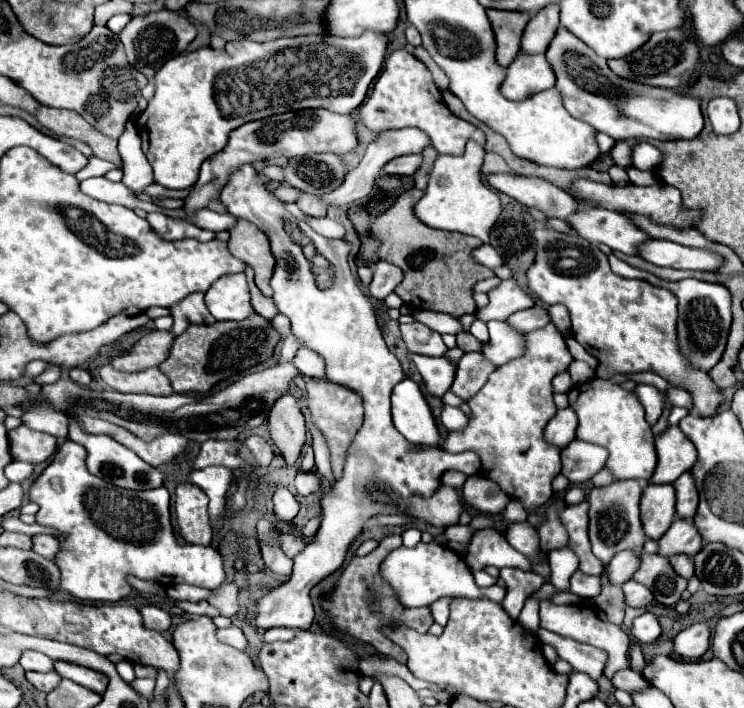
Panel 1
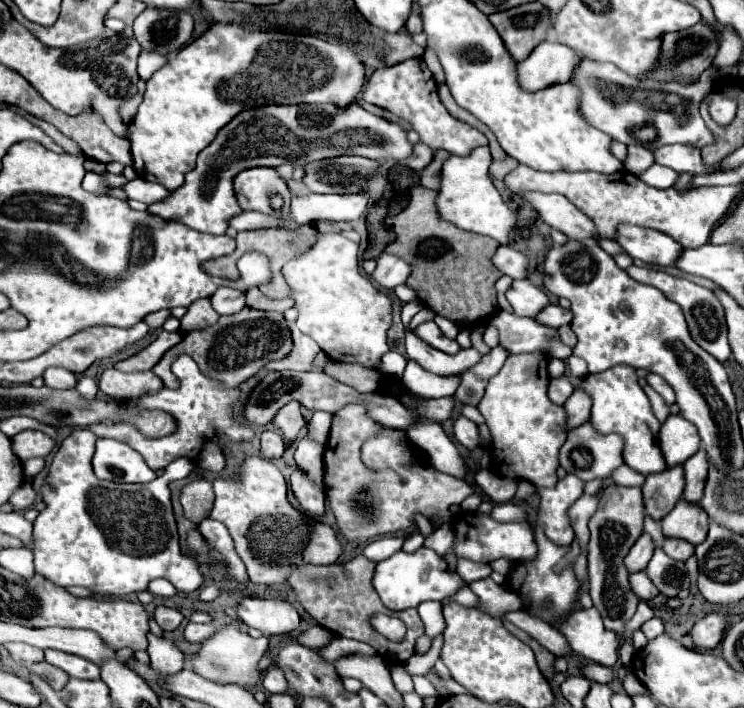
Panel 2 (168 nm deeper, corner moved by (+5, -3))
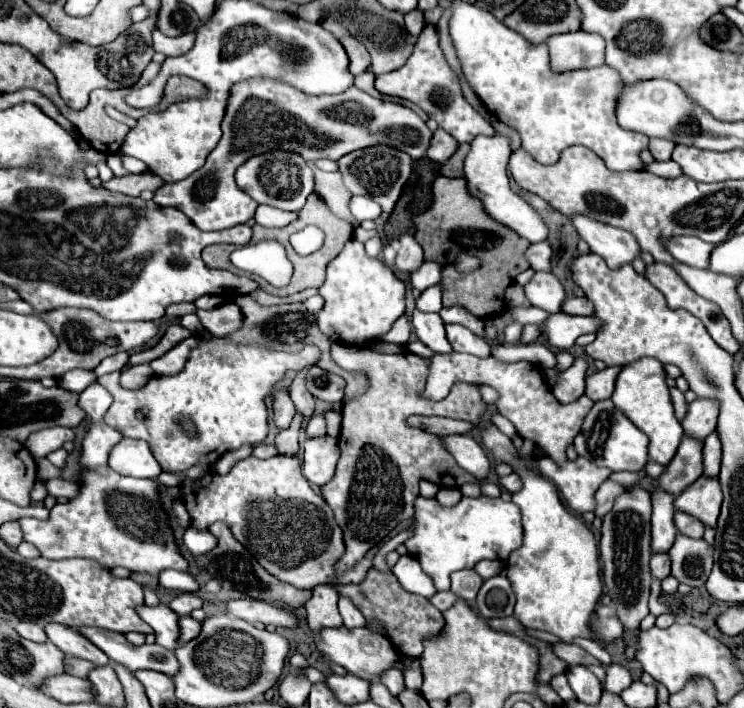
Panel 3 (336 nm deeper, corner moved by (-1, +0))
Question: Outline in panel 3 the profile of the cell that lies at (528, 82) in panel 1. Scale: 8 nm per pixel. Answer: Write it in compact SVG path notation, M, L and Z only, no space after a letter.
M585 30L557 34L547 40L553 70L581 70L605 64L605 40Z

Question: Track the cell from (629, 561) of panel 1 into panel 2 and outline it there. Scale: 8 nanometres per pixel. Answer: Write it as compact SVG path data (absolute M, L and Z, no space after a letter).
M643 533L639 537L639 541L629 549L627 557L623 559L625 567L629 573L637 573L637 571L643 571L647 567L647 561L651 559L651 553L653 553L655 545L651 541L651 537L647 533Z

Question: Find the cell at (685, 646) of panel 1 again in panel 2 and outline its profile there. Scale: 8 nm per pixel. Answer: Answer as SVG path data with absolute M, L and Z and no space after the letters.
M711 613L711 615L703 617L701 621L697 621L695 627L691 629L691 639L693 639L695 649L699 649L699 651L713 649L723 637L725 625L727 625L725 617L717 615L717 613Z

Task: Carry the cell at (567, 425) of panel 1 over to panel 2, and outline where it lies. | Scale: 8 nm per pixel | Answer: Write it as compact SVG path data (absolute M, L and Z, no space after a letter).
M573 391L573 395L569 397L569 401L563 405L565 413L567 413L567 431L583 425L585 421L589 421L589 409L591 409L591 399L587 397L587 393L579 393Z

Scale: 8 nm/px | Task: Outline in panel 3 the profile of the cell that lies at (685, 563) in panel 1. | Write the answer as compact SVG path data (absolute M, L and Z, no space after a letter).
M675 510L675 526L679 528L681 534L689 534L691 538L703 538L705 532L705 524L701 520L681 510Z

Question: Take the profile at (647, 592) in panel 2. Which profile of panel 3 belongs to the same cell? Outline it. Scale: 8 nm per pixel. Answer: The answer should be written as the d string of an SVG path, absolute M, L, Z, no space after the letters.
M667 552L651 556L651 574L659 580L663 580L671 574L671 558L669 558Z

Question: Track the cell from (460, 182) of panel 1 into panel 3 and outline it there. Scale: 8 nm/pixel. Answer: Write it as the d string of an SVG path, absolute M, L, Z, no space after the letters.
M503 134L477 136L471 142L471 152L465 158L465 178L469 182L469 190L471 194L477 194L477 198L485 202L485 210L489 210L491 218L497 218L497 222L505 222L505 226L517 230L517 234L521 234L529 242L547 240L549 228L539 216L539 212L533 206L529 206L521 196L517 196L509 186L507 178L509 156L511 156L511 140L507 136Z

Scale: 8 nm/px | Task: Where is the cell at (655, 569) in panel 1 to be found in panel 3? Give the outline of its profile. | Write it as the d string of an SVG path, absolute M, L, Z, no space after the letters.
M677 534L675 544L669 550L673 568L671 574L689 586L703 586L707 582L707 576L713 568L713 552L711 544L707 544L703 538L695 540L683 534Z

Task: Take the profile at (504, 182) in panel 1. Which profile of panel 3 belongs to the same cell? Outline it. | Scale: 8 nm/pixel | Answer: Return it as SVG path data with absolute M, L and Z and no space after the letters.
M571 216L571 220L581 238L589 244L591 252L601 256L611 268L621 268L641 256L639 242L631 232L593 222L585 216Z

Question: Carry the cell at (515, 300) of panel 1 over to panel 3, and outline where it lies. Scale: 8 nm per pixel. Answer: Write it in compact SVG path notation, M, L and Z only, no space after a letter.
M535 272L535 276L525 286L525 294L533 306L543 308L549 314L559 312L565 300L565 288L551 272Z

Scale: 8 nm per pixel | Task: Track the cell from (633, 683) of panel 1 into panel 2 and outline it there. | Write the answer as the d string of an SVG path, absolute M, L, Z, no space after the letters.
M585 663L585 665L583 665L583 673L585 673L587 677L591 677L593 681L597 681L597 683L611 683L613 677L615 677L609 667L595 665L595 663Z

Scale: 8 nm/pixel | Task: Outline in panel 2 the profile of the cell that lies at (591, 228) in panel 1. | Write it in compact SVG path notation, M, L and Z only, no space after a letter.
M625 223L617 227L615 241L629 257L639 259L647 265L673 265L683 249L665 233Z

